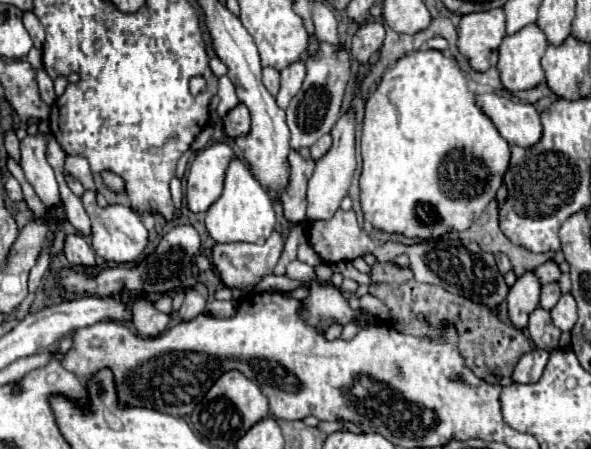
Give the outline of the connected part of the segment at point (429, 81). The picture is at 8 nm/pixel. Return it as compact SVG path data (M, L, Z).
M417 50L411 54L405 54L401 60L397 60L381 78L381 84L377 86L375 94L365 104L365 118L363 118L363 132L361 132L361 156L363 156L363 172L359 178L361 188L361 208L365 220L373 224L373 228L389 232L389 234L405 234L407 238L437 238L453 230L467 230L475 218L481 216L485 206L495 198L495 192L503 184L503 174L509 166L511 150L507 140L501 138L493 122L475 106L475 94L467 88L467 78L459 70L457 62L453 58L445 58L439 50Z

